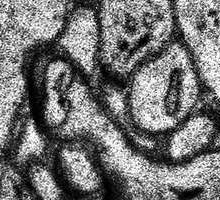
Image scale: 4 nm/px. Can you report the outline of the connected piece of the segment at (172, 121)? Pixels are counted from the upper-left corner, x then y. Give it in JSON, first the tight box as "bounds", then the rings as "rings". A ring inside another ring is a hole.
{"bounds":[127,42,203,138],"rings":[[[180,42],[168,44],[160,54],[148,60],[128,81],[127,91],[132,127],[158,138],[167,138],[179,130],[179,126],[183,126],[183,122],[202,107],[203,89],[195,70],[195,58],[191,58],[191,50]]]}

